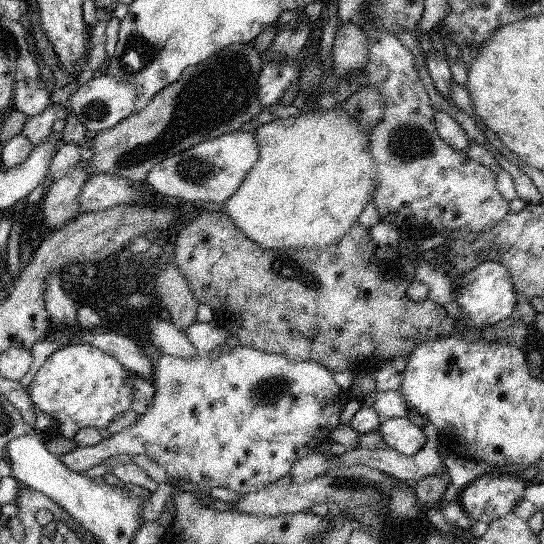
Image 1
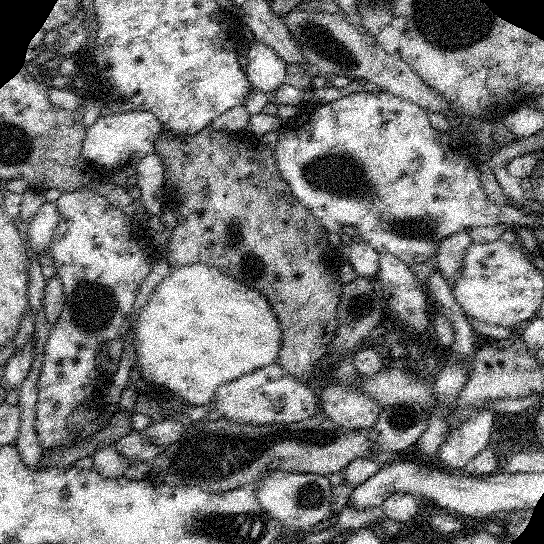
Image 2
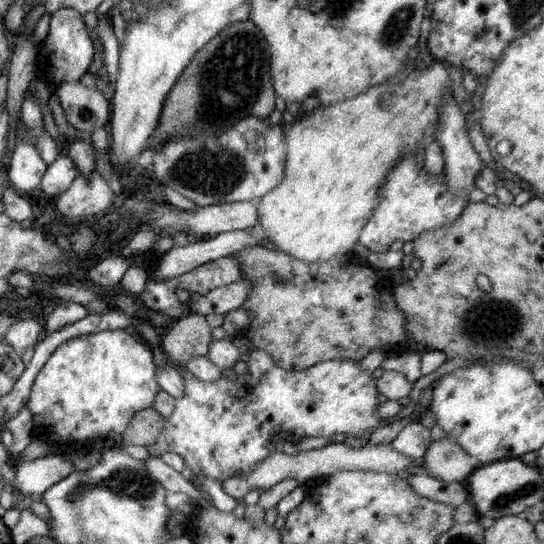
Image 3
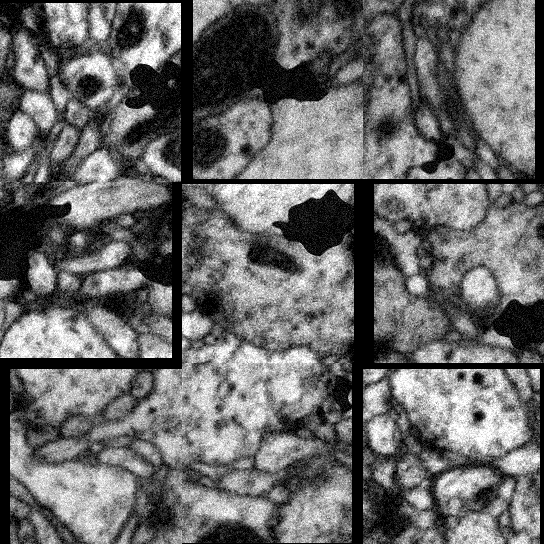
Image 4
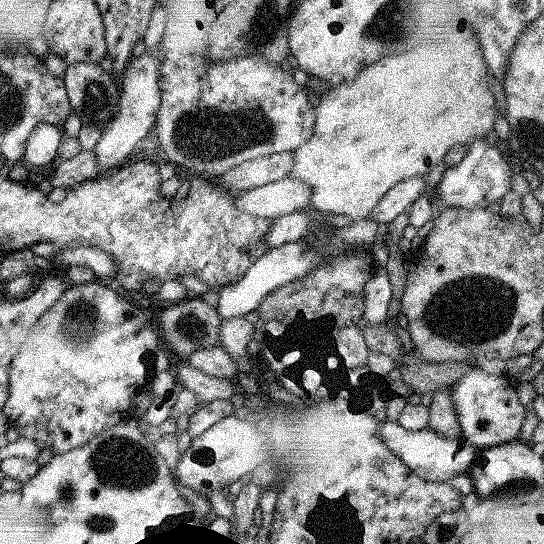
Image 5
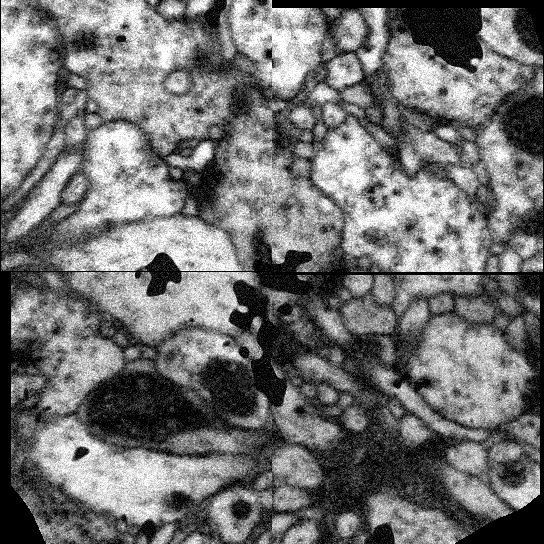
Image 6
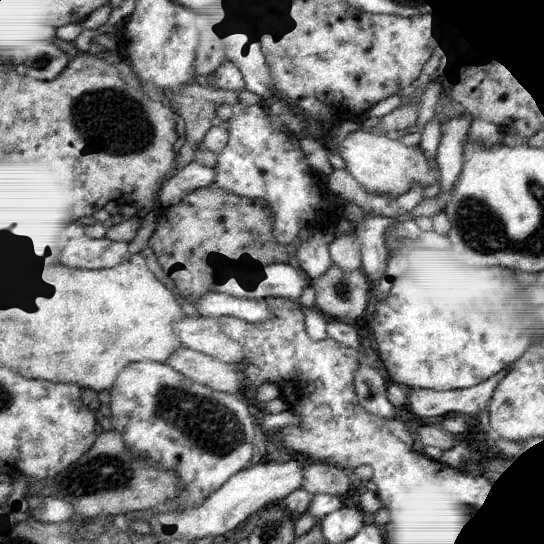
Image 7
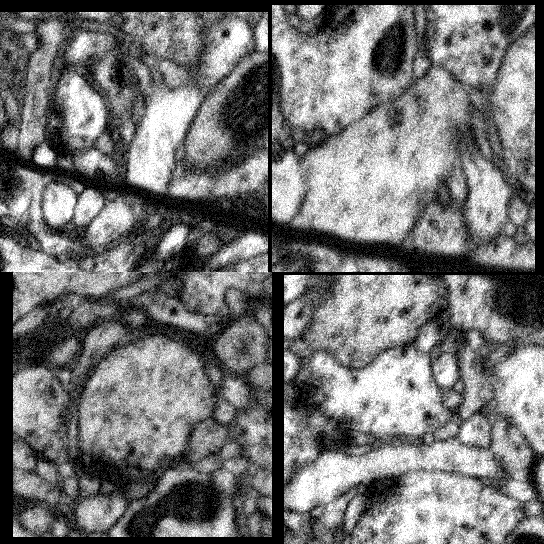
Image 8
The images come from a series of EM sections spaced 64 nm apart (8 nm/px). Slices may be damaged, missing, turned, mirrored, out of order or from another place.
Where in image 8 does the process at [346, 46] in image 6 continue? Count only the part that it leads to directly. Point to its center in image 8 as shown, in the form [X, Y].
[511, 448]

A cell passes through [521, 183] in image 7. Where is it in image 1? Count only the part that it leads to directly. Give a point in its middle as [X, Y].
[109, 514]

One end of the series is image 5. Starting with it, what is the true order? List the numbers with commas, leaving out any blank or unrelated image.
5, 7, 8, 3, 6, 4, 1, 2

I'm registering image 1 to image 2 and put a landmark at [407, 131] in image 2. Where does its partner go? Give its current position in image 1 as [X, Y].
[236, 469]

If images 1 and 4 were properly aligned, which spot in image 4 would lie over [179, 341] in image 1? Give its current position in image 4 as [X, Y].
[158, 318]

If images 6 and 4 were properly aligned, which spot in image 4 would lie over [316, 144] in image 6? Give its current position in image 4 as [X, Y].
[334, 365]

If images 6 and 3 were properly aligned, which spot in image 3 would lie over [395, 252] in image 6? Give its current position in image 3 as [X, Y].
[227, 394]

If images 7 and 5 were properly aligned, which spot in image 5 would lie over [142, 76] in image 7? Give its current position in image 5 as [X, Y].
[477, 366]

